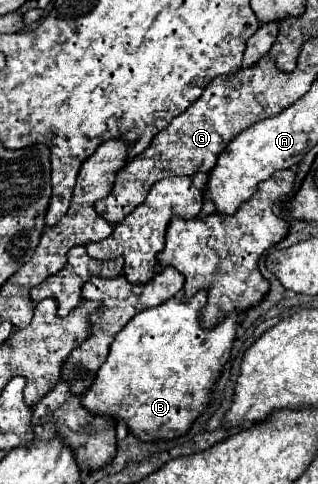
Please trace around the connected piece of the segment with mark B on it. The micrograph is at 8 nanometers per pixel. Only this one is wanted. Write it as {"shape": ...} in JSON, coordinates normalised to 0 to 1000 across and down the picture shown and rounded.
{"shape":[[[642,595],[591,620],[547,612],[497,632],[434,645],[358,698],[333,748],[314,756],[296,793],[264,818],[264,839],[296,855],[390,868],[403,876],[403,888],[421,893],[440,909],[528,909],[579,897],[642,851],[654,835],[654,814],[698,756],[723,740],[723,723],[742,707],[742,678],[755,669],[755,649],[717,645],[704,649],[698,665],[667,678],[642,678],[629,661],[629,640],[648,632],[648,612],[654,599]]]}

